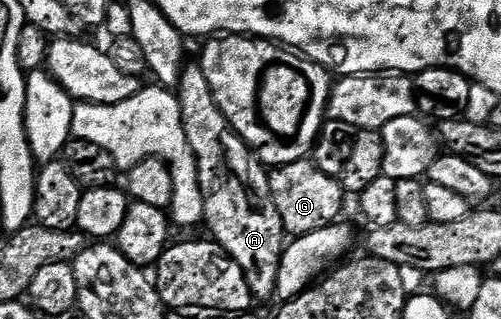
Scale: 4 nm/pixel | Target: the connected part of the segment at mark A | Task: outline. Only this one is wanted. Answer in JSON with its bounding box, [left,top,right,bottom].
[175,63,287,302]

